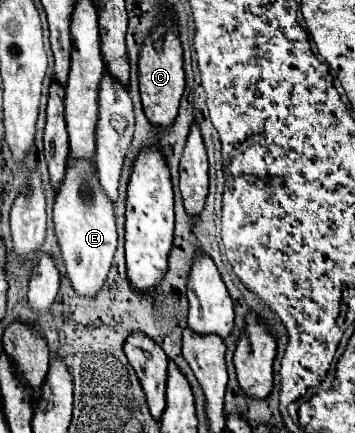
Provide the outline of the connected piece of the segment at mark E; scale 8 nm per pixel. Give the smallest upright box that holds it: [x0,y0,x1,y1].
[54,161,118,297]

